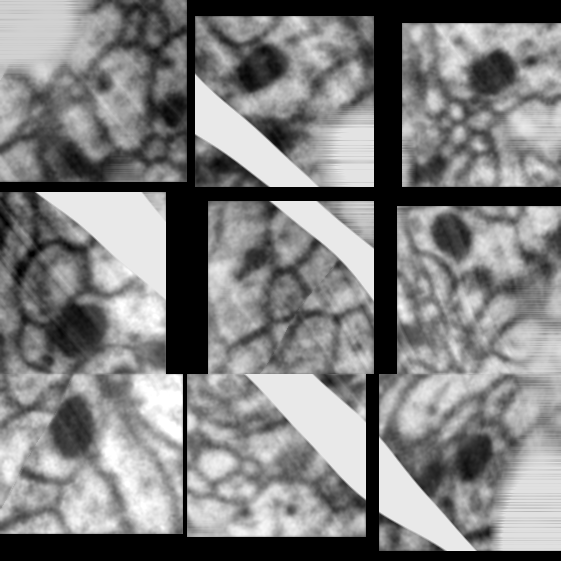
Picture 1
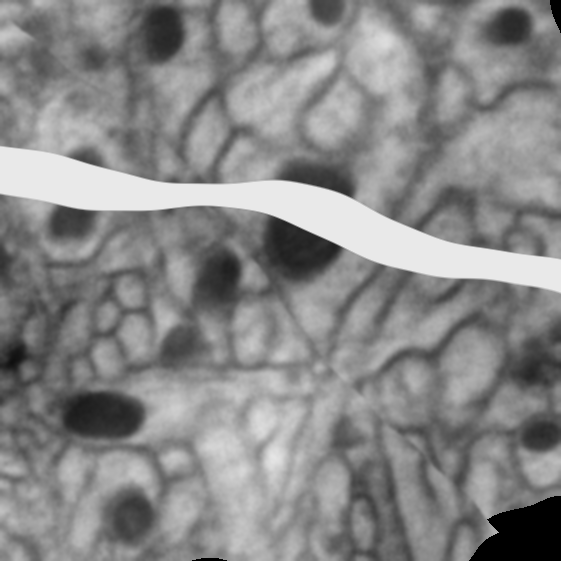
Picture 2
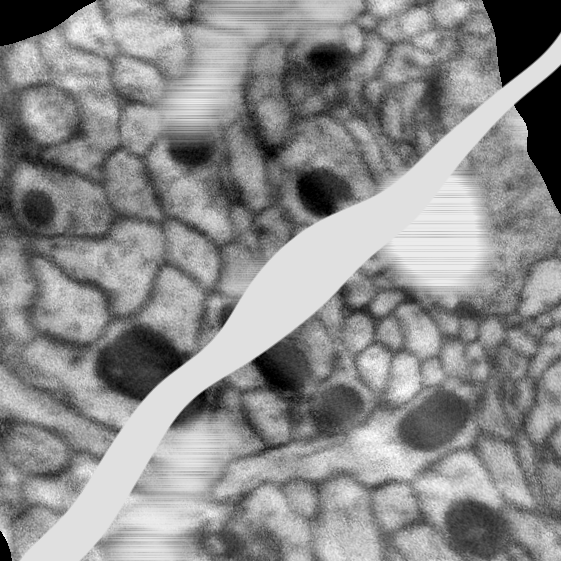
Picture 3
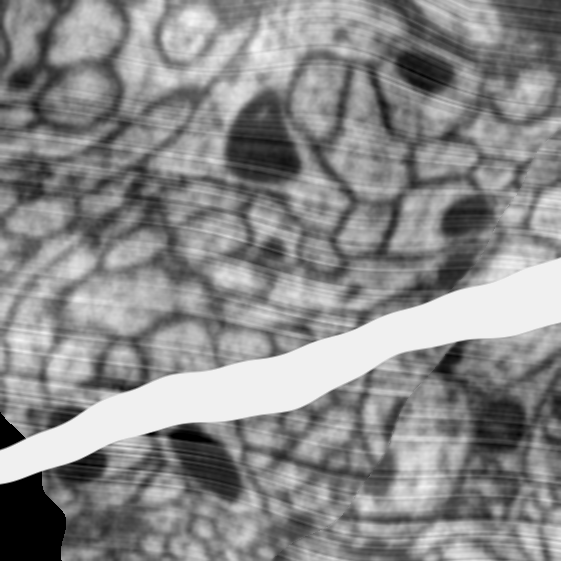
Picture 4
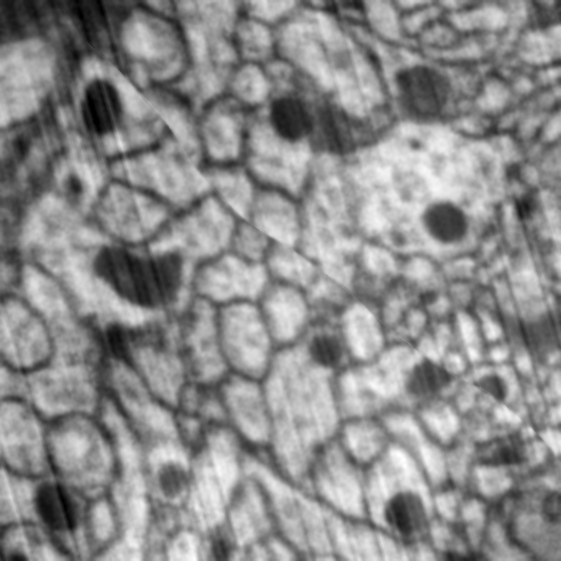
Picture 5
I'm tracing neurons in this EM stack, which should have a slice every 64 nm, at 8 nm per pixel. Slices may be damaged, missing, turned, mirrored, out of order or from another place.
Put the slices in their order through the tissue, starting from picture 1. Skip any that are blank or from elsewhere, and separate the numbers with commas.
1, 5, 4, 2, 3

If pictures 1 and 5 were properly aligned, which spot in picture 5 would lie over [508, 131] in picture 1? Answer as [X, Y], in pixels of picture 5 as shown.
[437, 280]

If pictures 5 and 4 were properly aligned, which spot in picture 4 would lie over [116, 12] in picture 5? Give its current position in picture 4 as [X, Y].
[558, 47]

